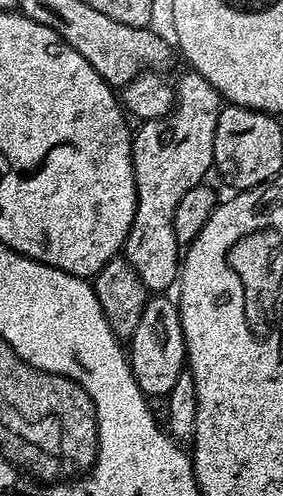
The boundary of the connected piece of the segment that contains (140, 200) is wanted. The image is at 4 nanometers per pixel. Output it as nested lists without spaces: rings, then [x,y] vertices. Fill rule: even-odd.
[[[185,70],[185,75],[180,80],[175,80],[174,90],[176,102],[172,112],[164,115],[161,119],[143,120],[135,128],[132,137],[132,164],[134,165],[134,185],[136,186],[136,212],[134,221],[130,225],[130,233],[126,237],[122,248],[123,258],[134,265],[134,273],[142,277],[144,284],[148,286],[149,292],[164,293],[168,286],[177,282],[182,262],[182,245],[174,237],[174,209],[178,209],[178,201],[182,201],[183,195],[194,185],[205,182],[213,170],[214,164],[214,129],[218,125],[218,113],[222,106],[222,100],[206,81],[194,70]]]

